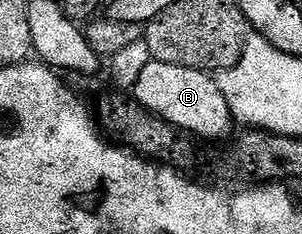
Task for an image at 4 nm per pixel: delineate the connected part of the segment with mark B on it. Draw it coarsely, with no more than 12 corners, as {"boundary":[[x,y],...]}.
{"boundary":[[151,60],[133,96],[207,143],[233,126],[218,80]]}

